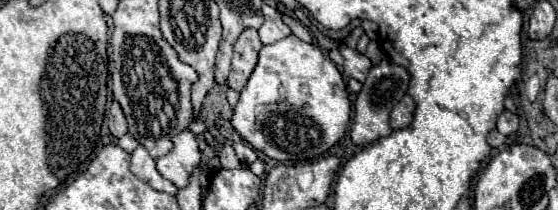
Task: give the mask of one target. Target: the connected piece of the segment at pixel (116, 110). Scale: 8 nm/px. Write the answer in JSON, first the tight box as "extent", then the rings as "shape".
{"extent":[107,103,127,137],"shape":[[[119,103],[111,105],[107,119],[109,119],[109,131],[111,131],[111,135],[123,137],[127,133],[127,121],[125,121],[125,115],[123,115]]]}

